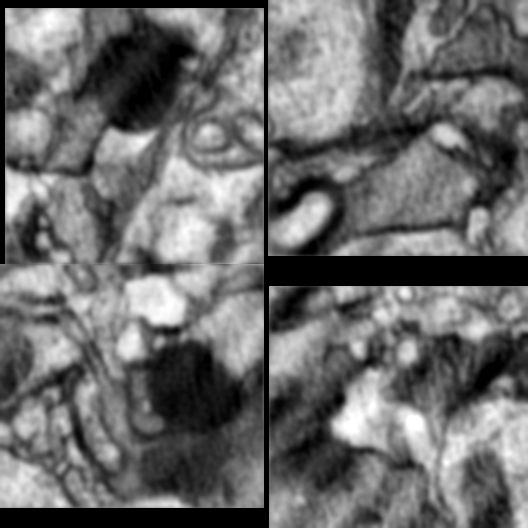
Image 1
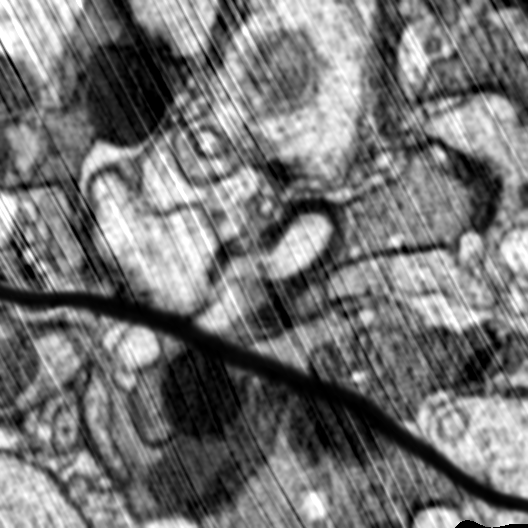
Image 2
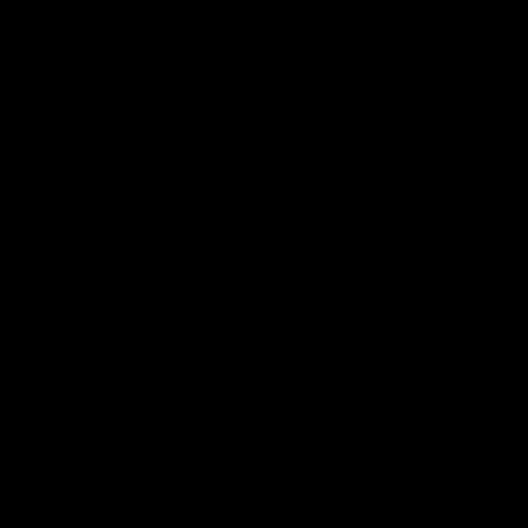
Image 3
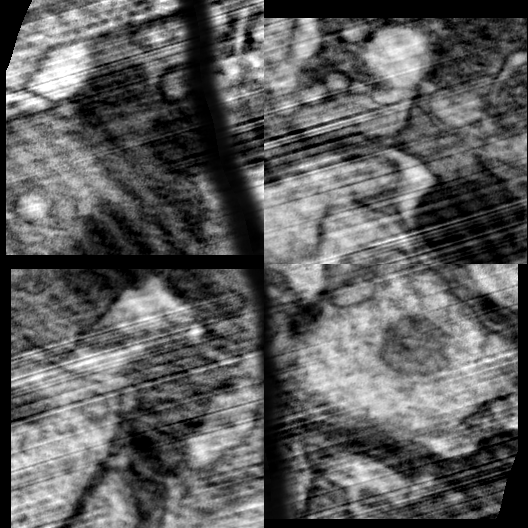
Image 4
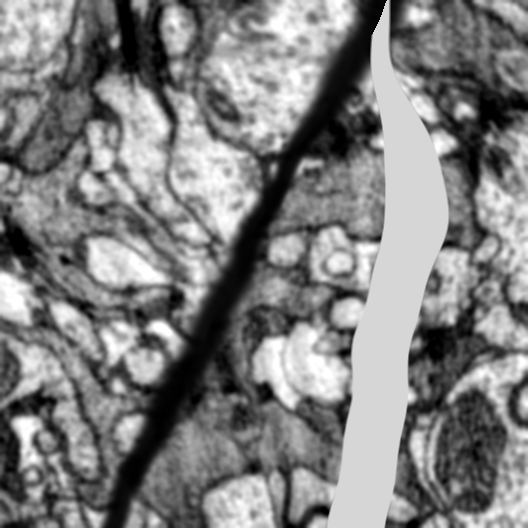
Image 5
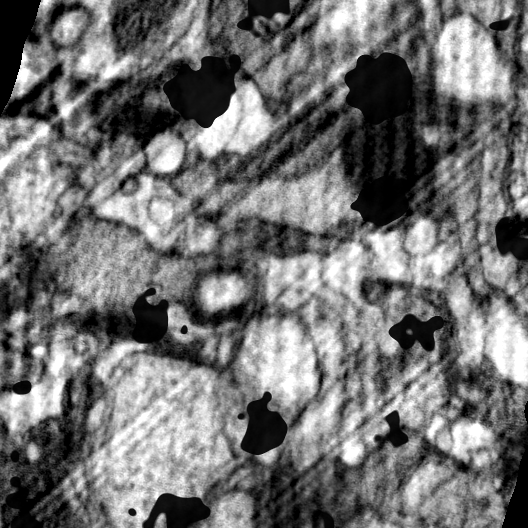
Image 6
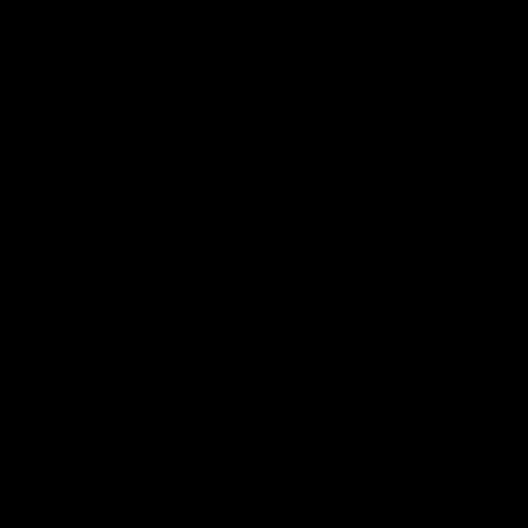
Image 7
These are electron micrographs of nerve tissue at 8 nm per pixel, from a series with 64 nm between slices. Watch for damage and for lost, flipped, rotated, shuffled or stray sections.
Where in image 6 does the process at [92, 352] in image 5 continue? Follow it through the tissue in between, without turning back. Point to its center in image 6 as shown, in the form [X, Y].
[470, 326]

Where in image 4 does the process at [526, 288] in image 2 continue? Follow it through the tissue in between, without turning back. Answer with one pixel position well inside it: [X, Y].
[205, 498]

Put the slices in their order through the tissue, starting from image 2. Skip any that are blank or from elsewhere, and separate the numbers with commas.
2, 4, 1, 6, 5

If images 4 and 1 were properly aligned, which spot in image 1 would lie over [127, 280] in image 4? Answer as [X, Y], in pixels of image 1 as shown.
[342, 447]

